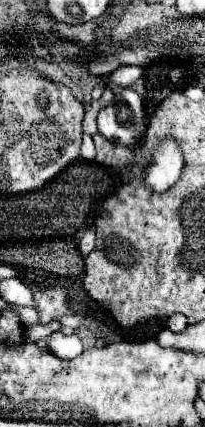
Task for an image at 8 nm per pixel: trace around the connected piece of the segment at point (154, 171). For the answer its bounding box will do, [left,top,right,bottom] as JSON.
[145,139,183,191]

